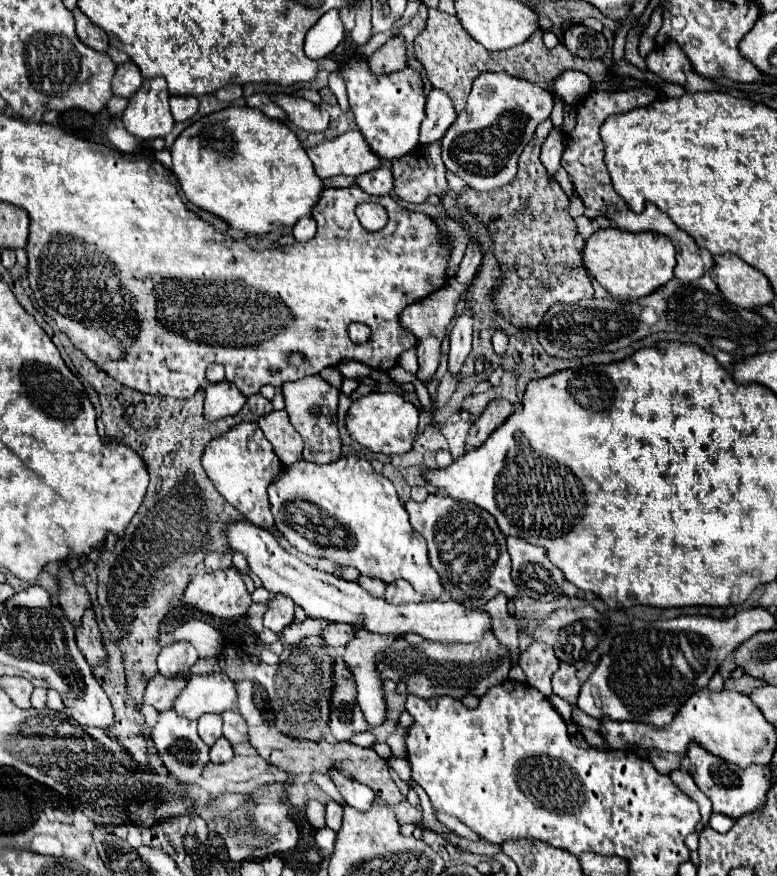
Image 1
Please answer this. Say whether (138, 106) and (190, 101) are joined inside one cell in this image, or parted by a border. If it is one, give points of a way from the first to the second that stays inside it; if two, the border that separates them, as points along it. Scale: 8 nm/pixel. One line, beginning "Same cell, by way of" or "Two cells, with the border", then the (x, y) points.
Two cells, with the border (171, 96), (171, 98), (169, 99), (169, 105), (175, 123)

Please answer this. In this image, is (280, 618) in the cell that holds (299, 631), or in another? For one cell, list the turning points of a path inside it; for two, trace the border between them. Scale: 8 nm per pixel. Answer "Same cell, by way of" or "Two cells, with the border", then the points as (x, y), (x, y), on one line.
Two cells, with the border (265, 627), (269, 628), (273, 633), (281, 634), (283, 631), (285, 631), (287, 627), (289, 627), (289, 625), (295, 619)

